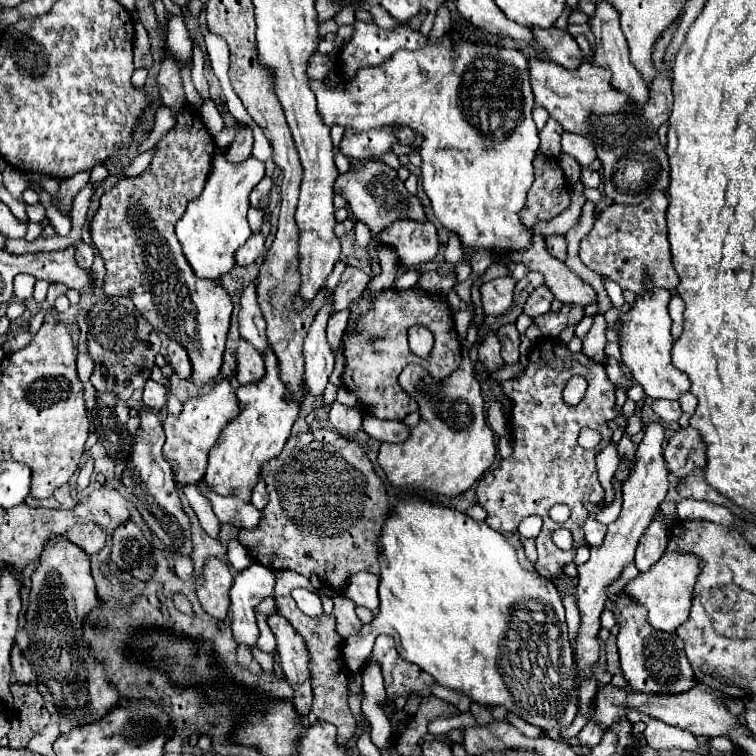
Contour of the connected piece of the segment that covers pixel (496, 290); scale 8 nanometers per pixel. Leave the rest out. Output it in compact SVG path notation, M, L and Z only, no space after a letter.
M508 277L492 279L480 287L482 293L482 309L484 315L502 315L512 305L512 291L516 281Z

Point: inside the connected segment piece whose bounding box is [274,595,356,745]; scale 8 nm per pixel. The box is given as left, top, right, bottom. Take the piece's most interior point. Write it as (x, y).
(329, 676)

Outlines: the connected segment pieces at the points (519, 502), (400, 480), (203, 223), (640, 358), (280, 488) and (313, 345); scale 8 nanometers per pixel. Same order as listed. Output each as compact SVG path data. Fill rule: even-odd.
M540 339L534 343L526 373L516 381L506 381L504 393L512 401L510 427L514 437L514 451L508 459L502 459L496 469L478 481L476 501L488 513L486 523L502 533L514 531L526 515L540 515L544 519L544 527L536 537L538 559L534 567L542 577L554 579L562 575L564 565L574 561L576 553L560 551L552 543L550 531L556 527L570 529L574 535L574 551L586 545L584 523L590 513L584 503L604 501L604 489L598 483L594 457L602 447L608 445L608 441L612 441L612 431L606 427L606 421L618 417L616 421L624 427L626 419L614 411L614 385L608 379L604 365L592 363L584 353L572 353L564 343L554 339ZM572 375L582 375L588 381L584 399L574 407L562 399L562 389ZM584 427L596 429L602 435L594 449L584 449L578 445L578 433ZM556 503L566 503L572 509L572 515L566 523L554 523L550 519L548 511Z
M462 361L462 365L452 373L446 381L436 383L420 365L406 365L400 373L400 387L410 393L420 405L420 423L410 429L410 437L404 443L382 443L378 453L378 463L384 469L388 481L394 487L422 487L428 493L444 495L444 497L458 497L468 491L492 465L496 455L494 433L486 425L484 419L484 399L480 393L480 385L474 377L472 361Z
M218 153L214 155L214 167L212 167L212 173L206 181L204 191L200 193L200 197L196 197L188 203L186 213L176 223L176 237L182 243L182 251L184 251L188 263L192 265L192 269L198 277L218 279L234 267L236 249L252 235L252 229L250 229L248 219L246 219L246 213L250 209L250 199L248 197L250 197L254 185L258 185L264 179L264 175L266 175L266 163L256 159L254 155L244 159L242 163L232 163L226 155L218 155Z
M646 281L646 287L652 289L644 297L636 297L634 307L622 317L622 337L620 337L620 351L622 351L622 363L632 373L632 379L642 385L644 393L652 399L678 399L682 393L690 389L690 379L678 371L672 365L670 351L674 345L674 339L670 335L672 319L668 315L668 303L670 303L670 291L654 289L650 281Z
M324 429L292 435L282 453L262 465L262 479L270 493L262 525L258 525L258 529L240 529L238 535L238 541L248 549L254 561L272 571L292 569L306 577L312 577L314 573L324 587L334 591L342 591L350 575L358 571L370 571L374 575L380 573L380 545L376 537L382 535L382 527L390 517L390 503L382 479L376 475L368 455L354 439Z
M328 299L328 303L318 311L304 339L304 359L306 359L304 383L308 393L314 397L320 397L324 393L328 377L334 371L334 357L326 341L326 323L330 319L330 307L332 299Z

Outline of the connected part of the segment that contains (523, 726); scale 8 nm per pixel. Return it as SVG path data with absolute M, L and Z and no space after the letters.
M508 713L508 721L512 723L512 725L516 725L526 737L530 737L530 739L538 739L538 737L542 737L542 729L540 727L534 727L534 725L528 725L526 721L522 721L522 719L518 719L518 717L514 717L512 713Z

